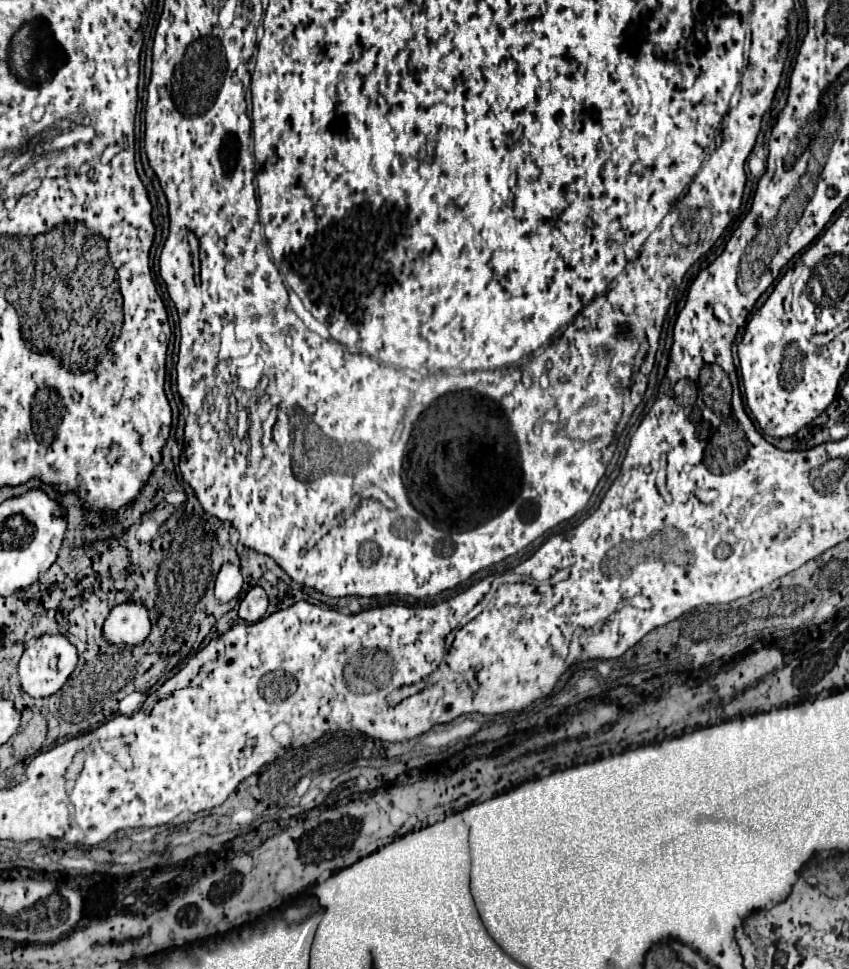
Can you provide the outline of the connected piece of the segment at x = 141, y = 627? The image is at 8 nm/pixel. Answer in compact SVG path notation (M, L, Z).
M142 602L116 604L102 624L102 636L108 644L140 646L148 638L152 622Z

